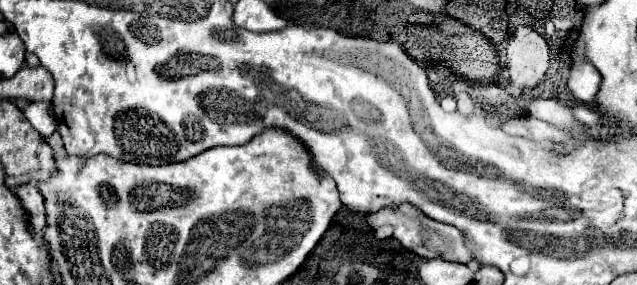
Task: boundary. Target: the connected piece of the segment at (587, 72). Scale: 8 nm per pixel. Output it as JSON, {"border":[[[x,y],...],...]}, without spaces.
{"border":[[[574,63],[568,77],[568,89],[578,101],[593,102],[600,89],[598,69],[592,63]]]}

